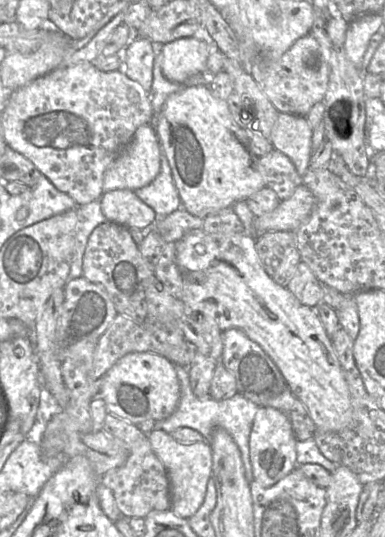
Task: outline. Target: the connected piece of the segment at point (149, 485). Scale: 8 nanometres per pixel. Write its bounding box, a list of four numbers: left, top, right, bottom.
[100,414,171,519]

